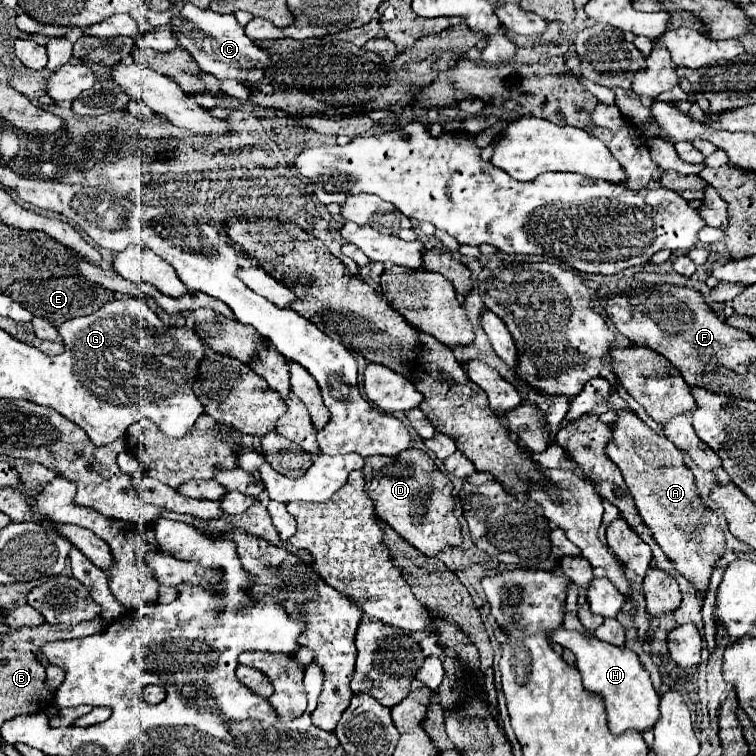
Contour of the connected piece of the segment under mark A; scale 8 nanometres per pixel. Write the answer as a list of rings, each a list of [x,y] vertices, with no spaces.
[[[617,411],[613,439],[605,451],[621,469],[637,511],[643,523],[651,529],[653,539],[673,567],[693,585],[695,597],[703,605],[709,597],[711,571],[725,553],[725,537],[717,513],[701,503],[697,483],[691,469],[683,463],[681,449],[677,449],[665,435],[657,435],[633,411]]]

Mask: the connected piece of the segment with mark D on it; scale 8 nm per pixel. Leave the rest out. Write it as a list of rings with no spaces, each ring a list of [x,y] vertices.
[[[407,449],[397,457],[367,457],[363,475],[365,493],[373,499],[377,517],[423,555],[437,557],[445,547],[461,545],[461,527],[453,513],[453,483],[425,451]]]

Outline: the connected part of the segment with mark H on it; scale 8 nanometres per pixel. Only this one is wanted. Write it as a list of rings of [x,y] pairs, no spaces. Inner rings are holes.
[[[563,627],[553,631],[551,639],[555,643],[559,643],[561,647],[567,647],[575,653],[577,669],[583,677],[585,689],[599,693],[605,699],[607,723],[609,723],[609,729],[613,735],[621,735],[631,729],[643,733],[643,731],[649,731],[657,725],[657,721],[659,721],[659,693],[655,697],[651,677],[643,669],[639,657],[633,651],[599,641],[595,635],[587,637],[577,631],[567,631]]]

